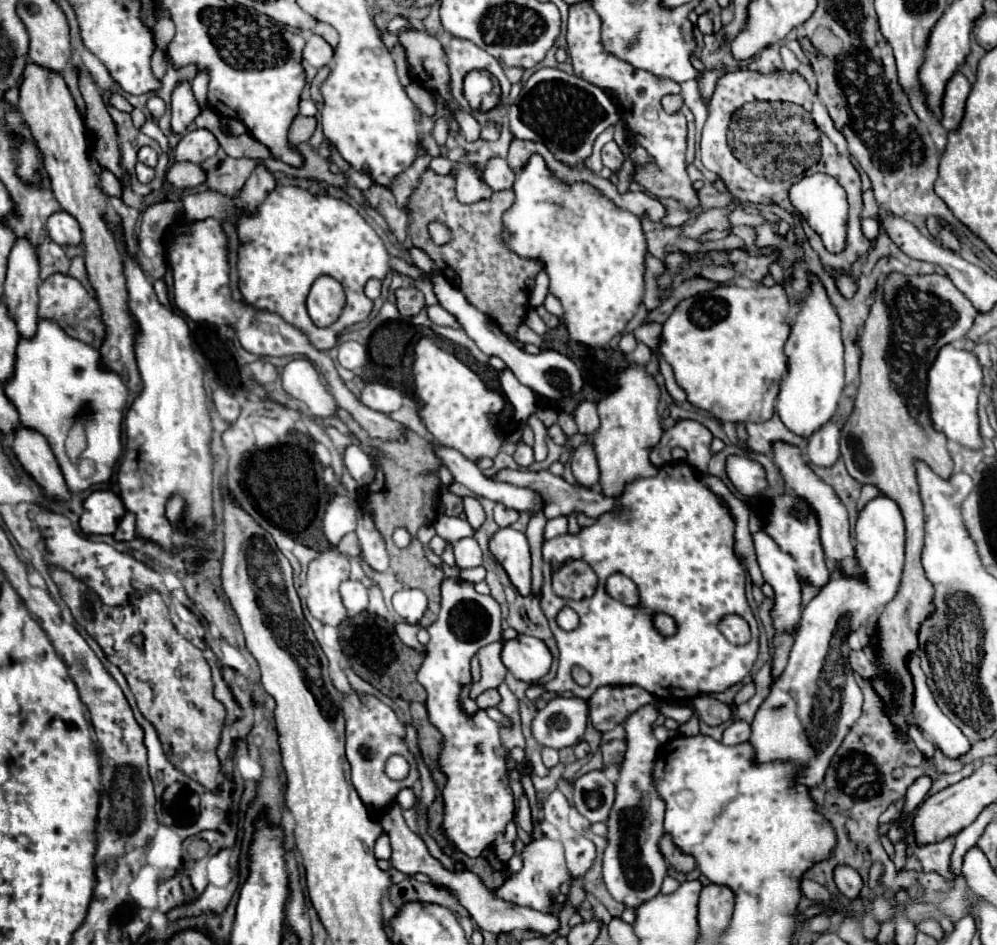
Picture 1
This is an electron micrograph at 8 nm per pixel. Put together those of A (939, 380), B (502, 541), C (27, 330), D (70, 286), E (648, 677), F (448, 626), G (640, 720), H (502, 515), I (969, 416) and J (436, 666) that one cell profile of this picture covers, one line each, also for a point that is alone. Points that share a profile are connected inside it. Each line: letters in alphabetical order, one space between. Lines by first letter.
A I
B
C
D
E
F J
G
H

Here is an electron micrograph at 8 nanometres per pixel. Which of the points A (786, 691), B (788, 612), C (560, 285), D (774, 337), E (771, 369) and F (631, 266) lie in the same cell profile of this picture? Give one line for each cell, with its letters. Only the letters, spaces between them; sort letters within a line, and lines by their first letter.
A
B
C F
D E

